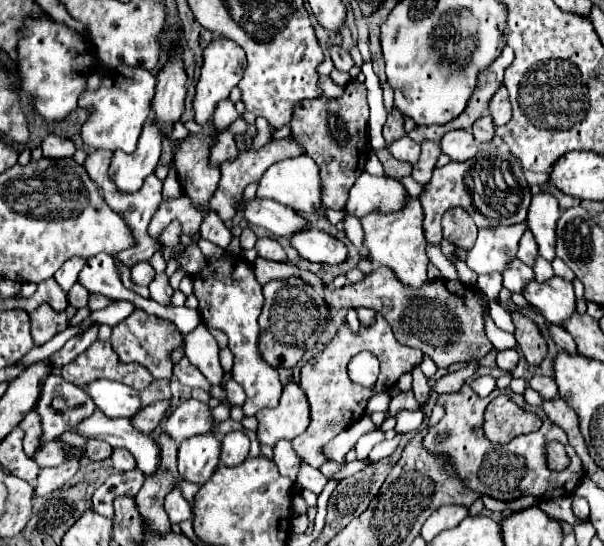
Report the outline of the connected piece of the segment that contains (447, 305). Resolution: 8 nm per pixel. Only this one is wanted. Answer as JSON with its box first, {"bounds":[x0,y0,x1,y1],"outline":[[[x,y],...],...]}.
{"bounds":[324,266,492,368],"outline":[[[380,266],[358,284],[348,284],[340,290],[324,288],[324,294],[326,302],[334,310],[366,306],[382,314],[392,326],[392,332],[400,344],[422,350],[440,368],[448,368],[450,364],[458,362],[480,360],[492,350],[492,344],[484,334],[482,300],[478,300],[472,286],[440,280],[426,284],[426,288],[418,292],[406,292],[402,284],[394,280],[394,272]]]}

